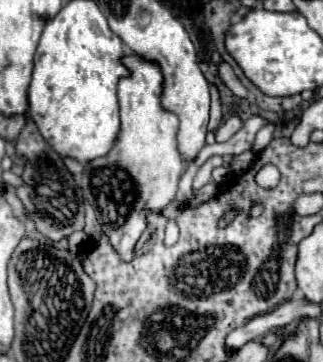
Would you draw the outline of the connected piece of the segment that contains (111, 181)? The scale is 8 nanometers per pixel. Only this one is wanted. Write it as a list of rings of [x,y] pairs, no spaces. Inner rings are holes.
[[[135,53],[121,57],[129,75],[119,79],[117,97],[121,109],[121,129],[117,143],[101,159],[93,159],[83,169],[81,189],[93,205],[101,229],[109,235],[111,245],[123,261],[133,259],[133,247],[145,231],[145,217],[159,213],[175,199],[177,183],[183,173],[183,157],[177,149],[179,119],[163,109],[163,73],[153,61]]]

